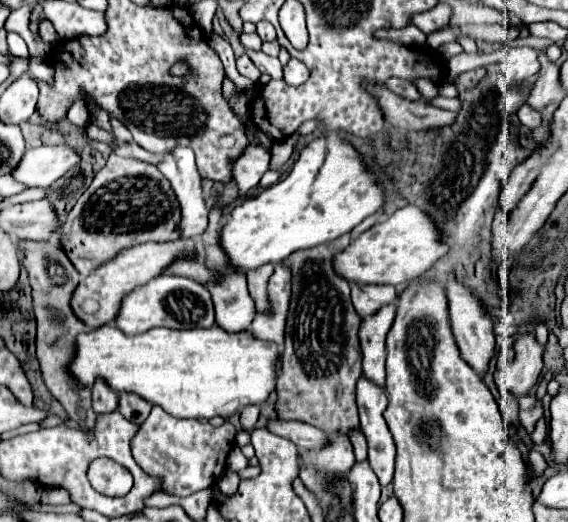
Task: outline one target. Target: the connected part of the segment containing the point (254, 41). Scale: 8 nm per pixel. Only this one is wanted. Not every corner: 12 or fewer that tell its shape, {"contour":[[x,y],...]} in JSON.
{"contour":[[240,34],[240,42],[248,50],[260,50],[258,34]]}

